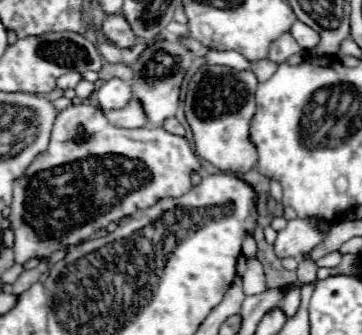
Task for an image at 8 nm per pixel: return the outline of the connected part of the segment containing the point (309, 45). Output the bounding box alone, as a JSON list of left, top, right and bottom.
[291,21,319,51]

